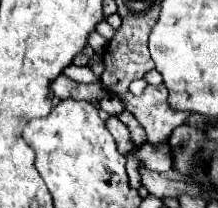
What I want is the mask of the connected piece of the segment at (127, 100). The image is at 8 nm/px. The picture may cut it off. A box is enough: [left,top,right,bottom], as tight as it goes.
[117,85,189,143]

